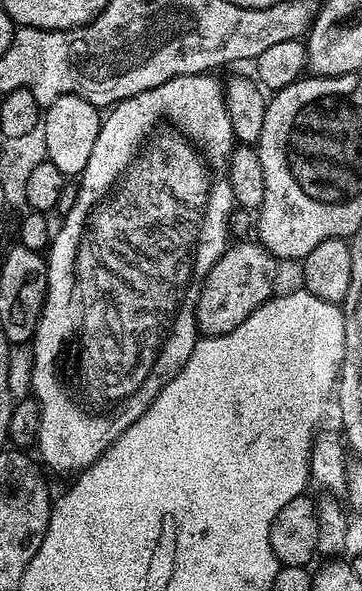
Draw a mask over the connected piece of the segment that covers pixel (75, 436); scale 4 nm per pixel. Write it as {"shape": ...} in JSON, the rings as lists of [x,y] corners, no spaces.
{"shape":[[[210,72],[176,76],[156,88],[148,88],[148,92],[140,92],[109,107],[108,113],[103,117],[100,132],[96,136],[92,156],[88,156],[88,164],[77,179],[75,204],[61,219],[62,227],[59,230],[57,227],[53,231],[52,241],[45,255],[46,299],[40,312],[40,320],[36,324],[32,345],[29,347],[29,393],[38,401],[40,408],[37,457],[51,475],[54,473],[77,476],[83,470],[88,470],[127,428],[136,424],[140,416],[144,416],[154,397],[164,388],[164,384],[168,384],[168,380],[172,380],[176,372],[180,372],[188,356],[192,356],[192,348],[198,342],[200,331],[194,311],[198,303],[198,293],[202,290],[202,282],[208,276],[208,272],[228,248],[226,222],[228,226],[232,218],[229,171],[230,157],[233,155],[236,139],[230,113],[226,107],[224,82],[214,77],[218,76]]]}

